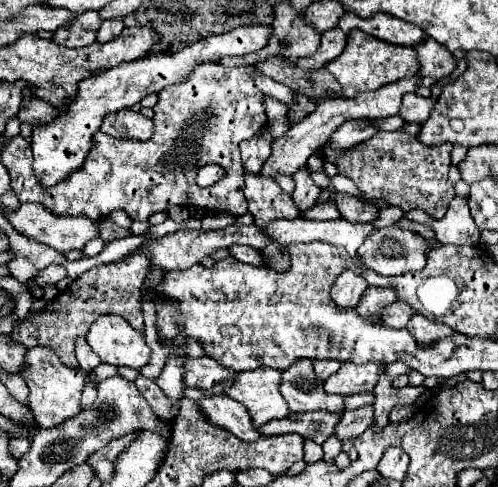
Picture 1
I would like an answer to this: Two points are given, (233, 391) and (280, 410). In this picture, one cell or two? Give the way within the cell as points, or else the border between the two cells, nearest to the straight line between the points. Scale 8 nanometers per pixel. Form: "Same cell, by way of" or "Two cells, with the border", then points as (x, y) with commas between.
Same cell, by way of (257, 397)

